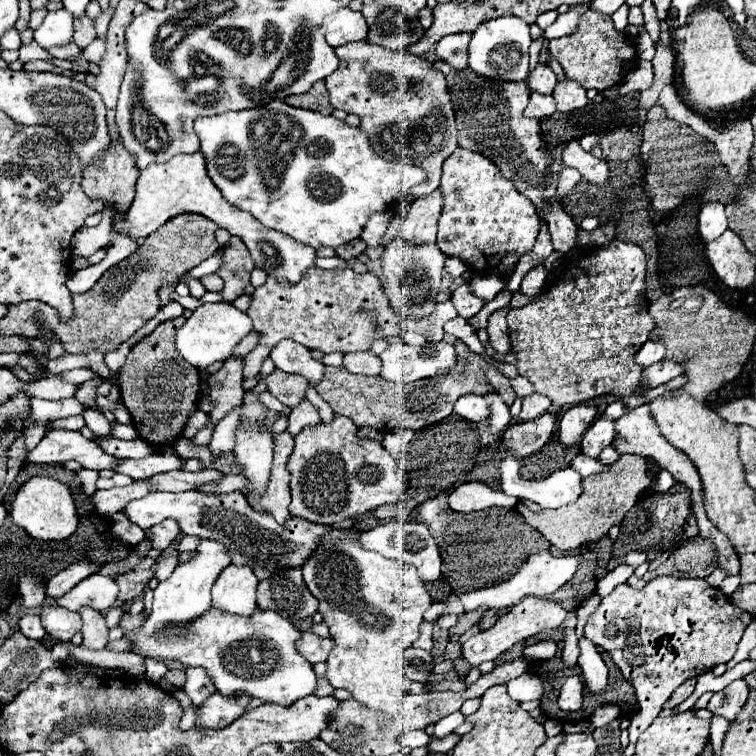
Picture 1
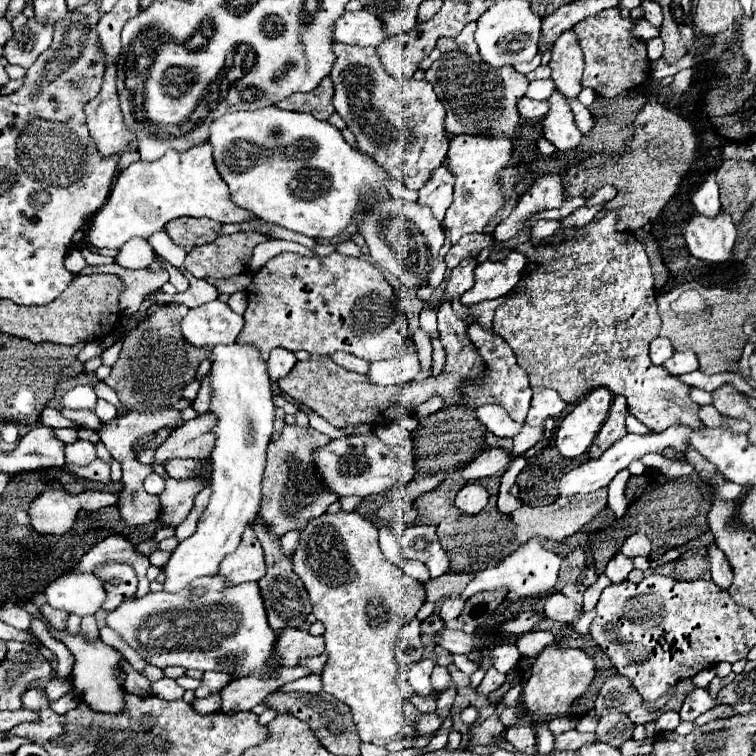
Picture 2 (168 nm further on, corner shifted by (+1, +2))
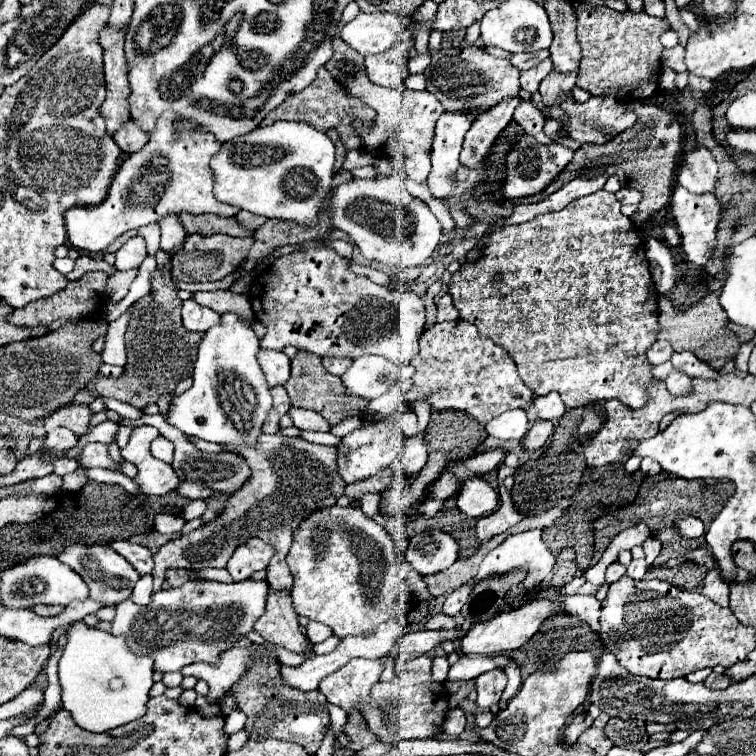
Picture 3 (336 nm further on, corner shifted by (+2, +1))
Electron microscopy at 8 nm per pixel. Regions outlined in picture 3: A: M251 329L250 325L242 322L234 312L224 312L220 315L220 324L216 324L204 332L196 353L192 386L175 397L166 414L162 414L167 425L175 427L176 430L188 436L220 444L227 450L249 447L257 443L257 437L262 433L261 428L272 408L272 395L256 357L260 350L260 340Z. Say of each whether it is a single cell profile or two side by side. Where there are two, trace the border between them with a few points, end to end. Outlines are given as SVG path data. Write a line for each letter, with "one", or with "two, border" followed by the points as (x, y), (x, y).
A: one

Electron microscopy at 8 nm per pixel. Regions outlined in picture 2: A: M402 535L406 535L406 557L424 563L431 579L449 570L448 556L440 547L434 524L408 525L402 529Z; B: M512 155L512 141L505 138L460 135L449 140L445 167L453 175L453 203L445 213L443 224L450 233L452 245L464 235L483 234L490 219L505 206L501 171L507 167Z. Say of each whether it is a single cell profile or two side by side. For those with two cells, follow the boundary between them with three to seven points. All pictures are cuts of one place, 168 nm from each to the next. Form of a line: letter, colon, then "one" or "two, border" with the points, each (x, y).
A: one
B: one

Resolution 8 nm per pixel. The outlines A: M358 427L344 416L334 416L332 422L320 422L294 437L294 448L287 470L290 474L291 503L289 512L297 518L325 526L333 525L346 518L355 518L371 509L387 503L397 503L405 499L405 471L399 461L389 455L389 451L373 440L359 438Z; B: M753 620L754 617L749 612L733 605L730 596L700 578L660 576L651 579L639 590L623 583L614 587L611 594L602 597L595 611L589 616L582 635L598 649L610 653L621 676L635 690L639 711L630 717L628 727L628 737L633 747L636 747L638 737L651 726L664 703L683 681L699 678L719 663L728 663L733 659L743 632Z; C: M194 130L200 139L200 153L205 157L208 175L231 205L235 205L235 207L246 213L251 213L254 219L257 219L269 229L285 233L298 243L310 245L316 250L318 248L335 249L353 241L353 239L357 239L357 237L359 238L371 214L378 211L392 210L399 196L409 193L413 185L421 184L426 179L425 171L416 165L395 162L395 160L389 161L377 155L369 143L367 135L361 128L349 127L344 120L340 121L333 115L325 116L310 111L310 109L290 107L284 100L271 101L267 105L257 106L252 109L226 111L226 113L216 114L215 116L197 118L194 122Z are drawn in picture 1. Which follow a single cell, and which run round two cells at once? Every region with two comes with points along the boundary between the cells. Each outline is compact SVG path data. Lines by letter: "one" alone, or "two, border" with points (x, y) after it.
A: one
B: one
C: one

